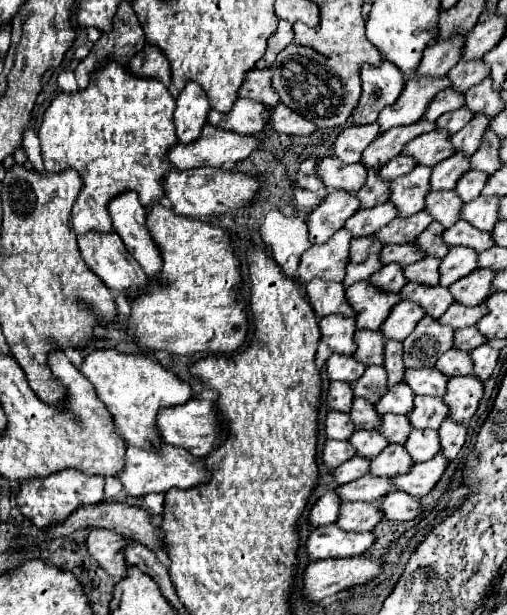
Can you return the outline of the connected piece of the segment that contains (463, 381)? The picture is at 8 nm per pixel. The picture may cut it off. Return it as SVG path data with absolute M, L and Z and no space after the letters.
M474 375L464 377L452 377L448 381L448 393L444 397L444 403L450 407L450 417L458 423L468 423L480 401L484 397L484 383L478 381Z

